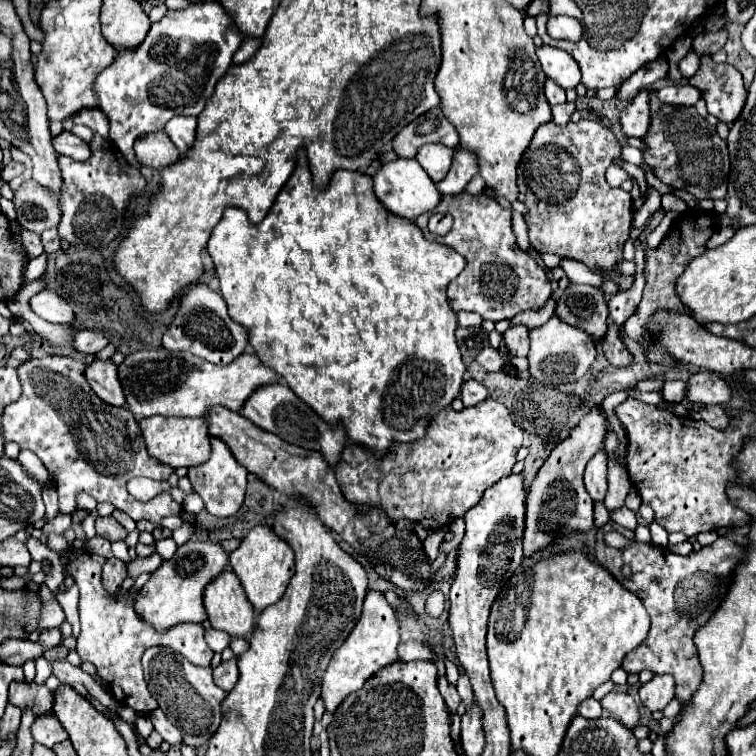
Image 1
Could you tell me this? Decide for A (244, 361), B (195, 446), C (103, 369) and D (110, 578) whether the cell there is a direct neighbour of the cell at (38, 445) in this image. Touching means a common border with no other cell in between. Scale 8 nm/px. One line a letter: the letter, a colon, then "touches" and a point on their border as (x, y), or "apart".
A: touches (132, 413)
B: touches (147, 449)
C: touches (97, 394)
D: apart

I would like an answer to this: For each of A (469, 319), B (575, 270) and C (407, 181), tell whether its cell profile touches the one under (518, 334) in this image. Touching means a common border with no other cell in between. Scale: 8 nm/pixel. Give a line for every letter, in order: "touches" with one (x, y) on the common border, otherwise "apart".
A: apart
B: apart
C: apart

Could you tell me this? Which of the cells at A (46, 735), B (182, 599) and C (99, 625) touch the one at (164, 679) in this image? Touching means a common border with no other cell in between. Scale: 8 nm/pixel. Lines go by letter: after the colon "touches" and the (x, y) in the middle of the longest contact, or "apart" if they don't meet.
A: apart
B: apart
C: touches (170, 650)

